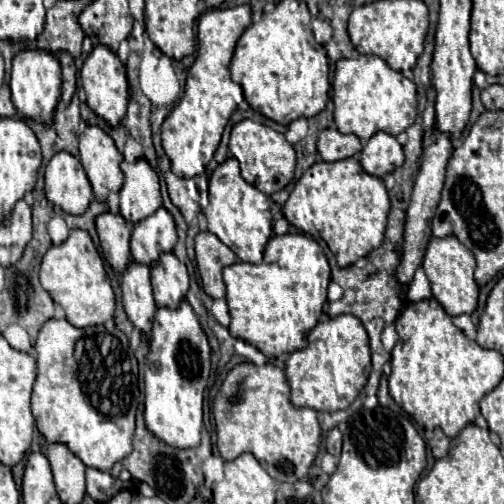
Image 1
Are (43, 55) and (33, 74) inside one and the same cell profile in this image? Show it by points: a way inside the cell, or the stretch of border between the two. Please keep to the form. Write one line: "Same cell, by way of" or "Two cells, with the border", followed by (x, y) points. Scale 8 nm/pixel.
Same cell, by way of (37, 63)

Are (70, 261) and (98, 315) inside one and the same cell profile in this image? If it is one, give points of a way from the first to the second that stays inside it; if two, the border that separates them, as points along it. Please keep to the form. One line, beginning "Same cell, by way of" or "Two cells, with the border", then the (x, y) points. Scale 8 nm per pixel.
Same cell, by way of (88, 297)

